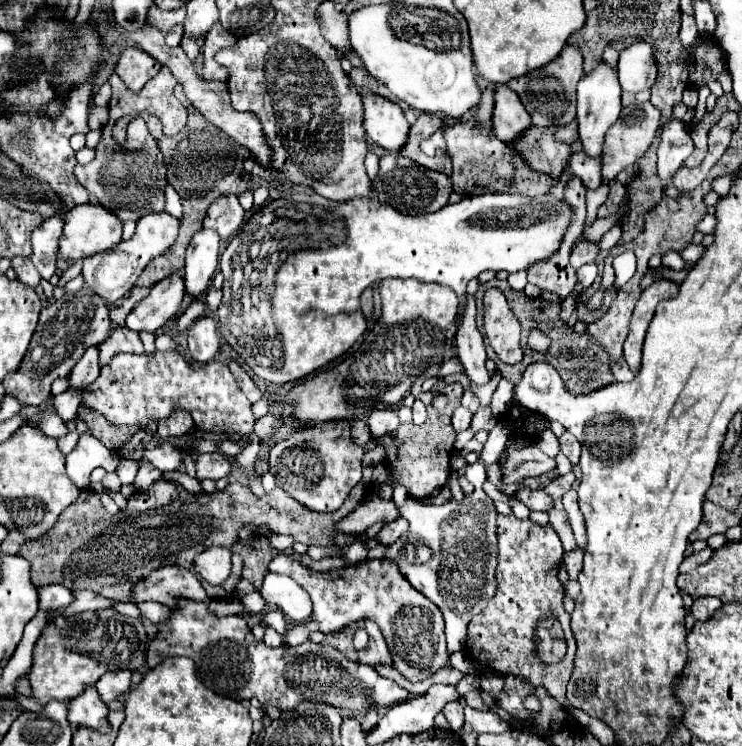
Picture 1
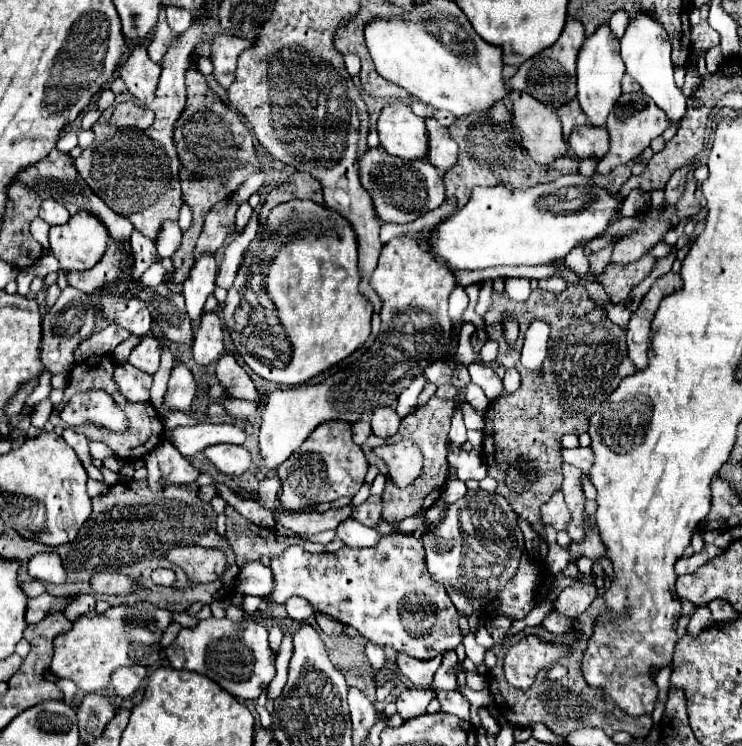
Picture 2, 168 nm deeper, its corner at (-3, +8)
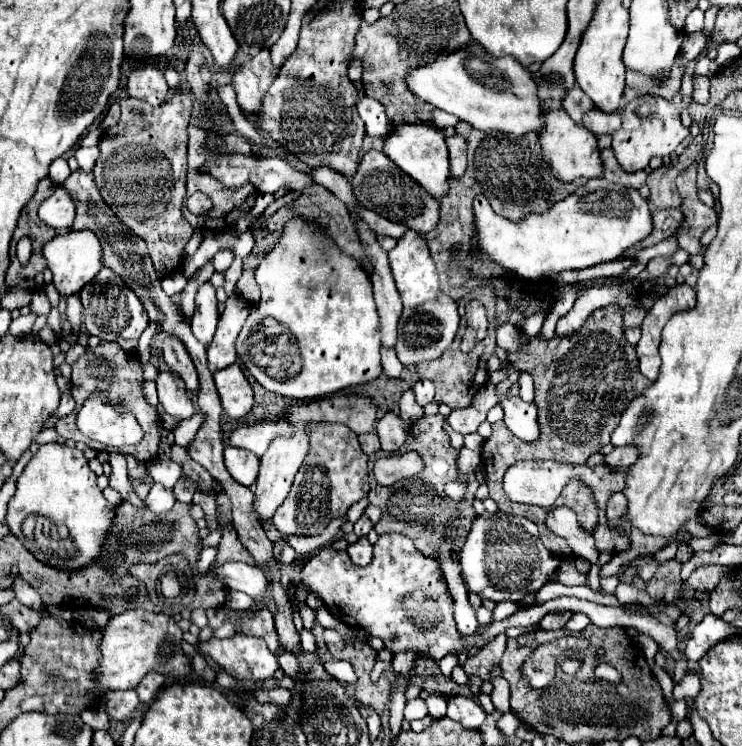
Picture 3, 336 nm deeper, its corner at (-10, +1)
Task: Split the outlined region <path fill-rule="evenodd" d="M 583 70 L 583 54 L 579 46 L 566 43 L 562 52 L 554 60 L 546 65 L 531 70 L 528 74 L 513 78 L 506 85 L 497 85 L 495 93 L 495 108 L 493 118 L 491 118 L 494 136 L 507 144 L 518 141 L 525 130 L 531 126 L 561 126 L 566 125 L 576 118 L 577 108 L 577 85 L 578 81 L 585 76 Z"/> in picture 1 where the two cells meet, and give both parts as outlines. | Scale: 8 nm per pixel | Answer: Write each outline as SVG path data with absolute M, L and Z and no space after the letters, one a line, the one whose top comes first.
M566 43L565 48L554 60L519 78L509 80L505 86L518 94L527 113L532 117L533 126L561 126L576 118L577 85L585 73L580 47Z
M497 85L491 122L494 136L507 144L518 141L525 130L533 125L532 117L527 113L518 94L505 85Z

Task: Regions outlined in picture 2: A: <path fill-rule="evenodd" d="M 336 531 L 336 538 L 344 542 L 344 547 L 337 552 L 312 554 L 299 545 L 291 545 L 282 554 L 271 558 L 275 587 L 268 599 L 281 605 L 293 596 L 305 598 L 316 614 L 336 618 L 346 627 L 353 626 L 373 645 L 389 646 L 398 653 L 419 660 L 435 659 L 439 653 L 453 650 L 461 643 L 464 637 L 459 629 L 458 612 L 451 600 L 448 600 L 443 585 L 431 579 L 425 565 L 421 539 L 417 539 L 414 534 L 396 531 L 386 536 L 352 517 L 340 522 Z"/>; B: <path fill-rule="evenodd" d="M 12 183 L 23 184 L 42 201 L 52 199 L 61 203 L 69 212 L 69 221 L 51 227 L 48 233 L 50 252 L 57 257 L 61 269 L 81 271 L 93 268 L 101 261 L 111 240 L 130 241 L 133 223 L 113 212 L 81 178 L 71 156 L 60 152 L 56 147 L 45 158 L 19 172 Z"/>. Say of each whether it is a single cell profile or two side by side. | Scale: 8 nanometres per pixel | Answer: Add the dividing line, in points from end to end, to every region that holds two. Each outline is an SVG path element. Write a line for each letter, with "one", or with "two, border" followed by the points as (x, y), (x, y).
A: two, border (384, 535), (375, 545), (344, 547)
B: two, border (70, 215), (81, 209), (87, 209), (94, 213), (102, 221), (111, 239)

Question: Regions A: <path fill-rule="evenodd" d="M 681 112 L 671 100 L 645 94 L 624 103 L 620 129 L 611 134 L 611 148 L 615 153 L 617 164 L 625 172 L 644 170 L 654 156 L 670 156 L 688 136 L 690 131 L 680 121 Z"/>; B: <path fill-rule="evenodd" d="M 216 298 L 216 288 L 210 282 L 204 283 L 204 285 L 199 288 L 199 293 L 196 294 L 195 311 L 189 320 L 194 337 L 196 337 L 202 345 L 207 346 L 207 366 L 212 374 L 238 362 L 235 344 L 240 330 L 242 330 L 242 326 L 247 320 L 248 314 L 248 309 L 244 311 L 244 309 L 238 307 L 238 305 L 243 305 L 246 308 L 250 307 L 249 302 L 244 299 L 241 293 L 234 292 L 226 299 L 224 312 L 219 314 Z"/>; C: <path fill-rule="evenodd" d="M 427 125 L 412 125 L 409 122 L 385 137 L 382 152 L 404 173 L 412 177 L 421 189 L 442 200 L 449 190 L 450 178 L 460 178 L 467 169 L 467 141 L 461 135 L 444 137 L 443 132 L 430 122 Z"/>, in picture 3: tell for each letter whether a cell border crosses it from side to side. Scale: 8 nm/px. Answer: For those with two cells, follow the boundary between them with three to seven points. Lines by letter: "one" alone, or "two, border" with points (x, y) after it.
A: one
B: two, border (219, 314), (213, 337), (207, 346)
C: two, border (445, 137), (448, 157), (451, 177)

